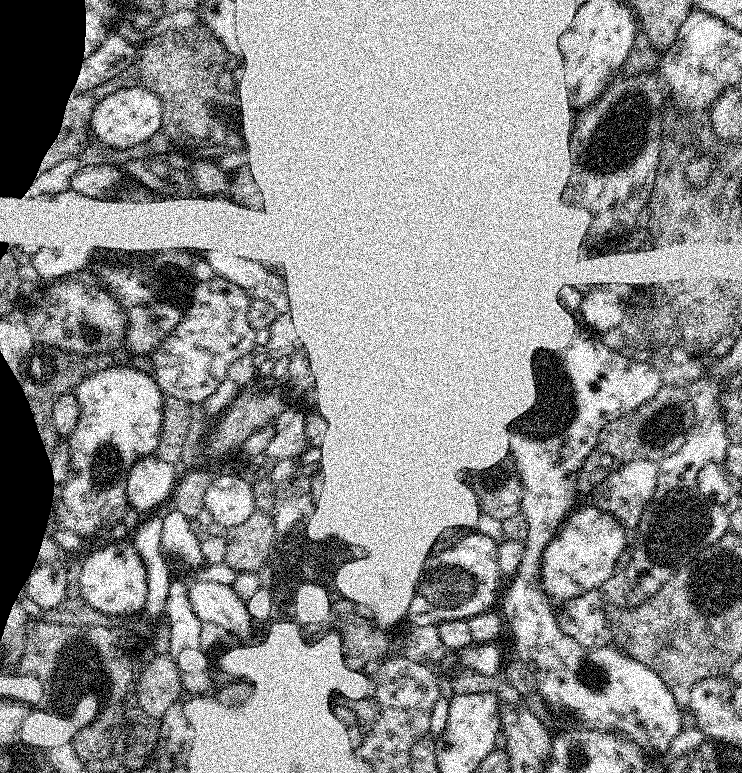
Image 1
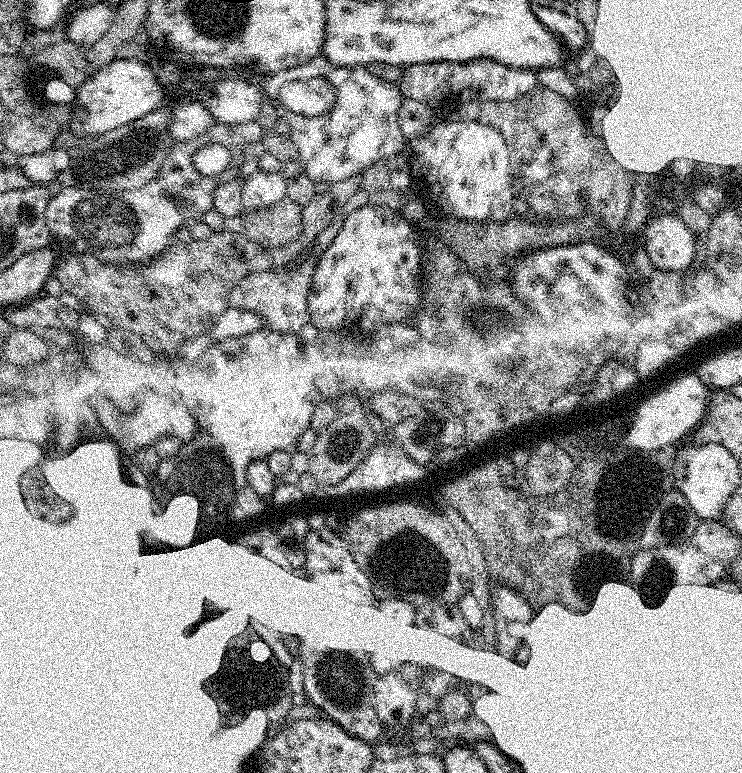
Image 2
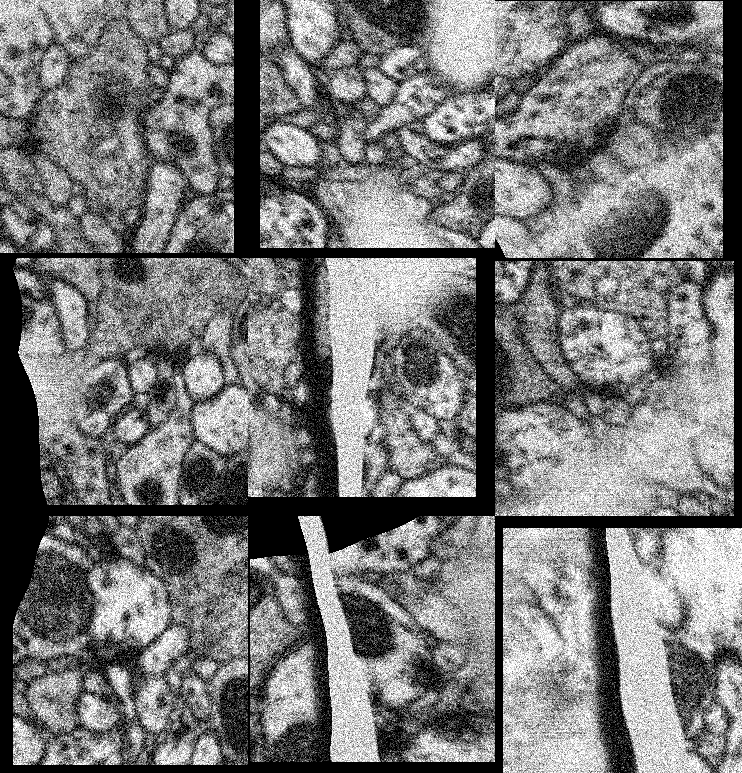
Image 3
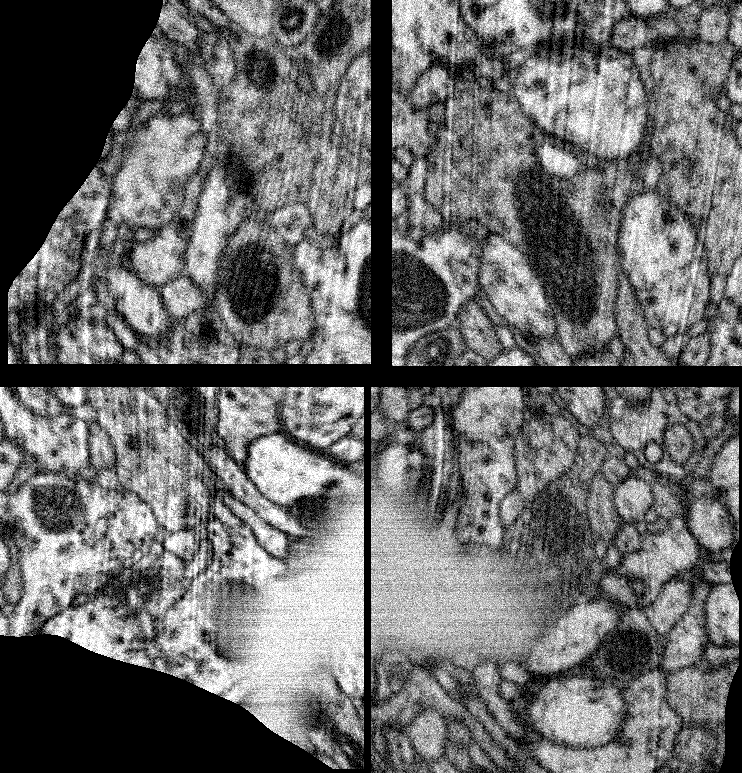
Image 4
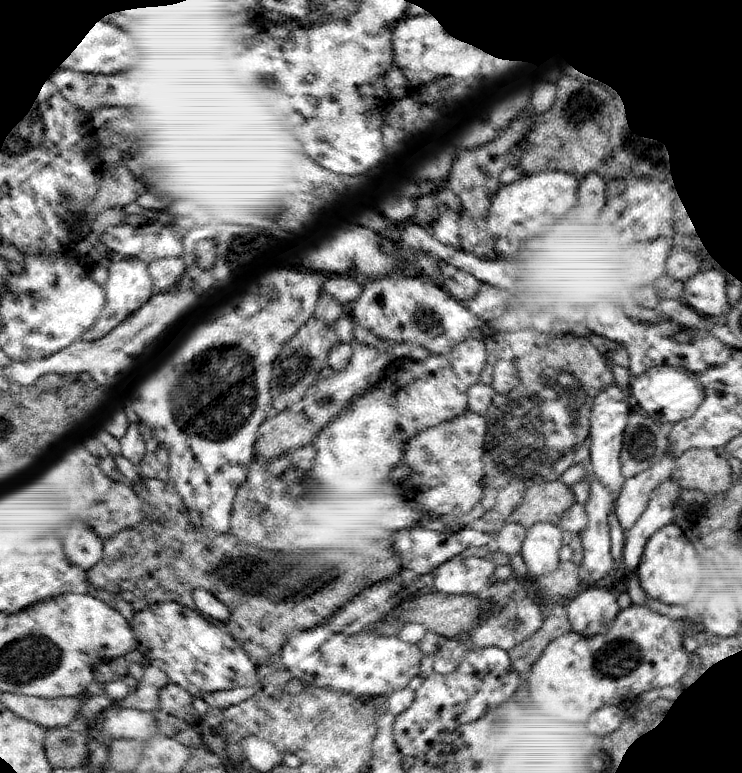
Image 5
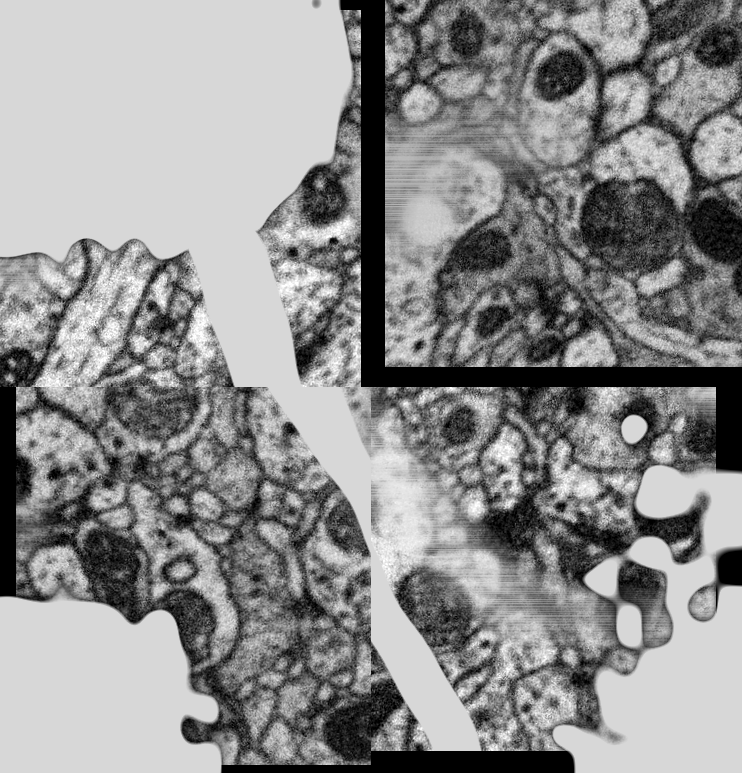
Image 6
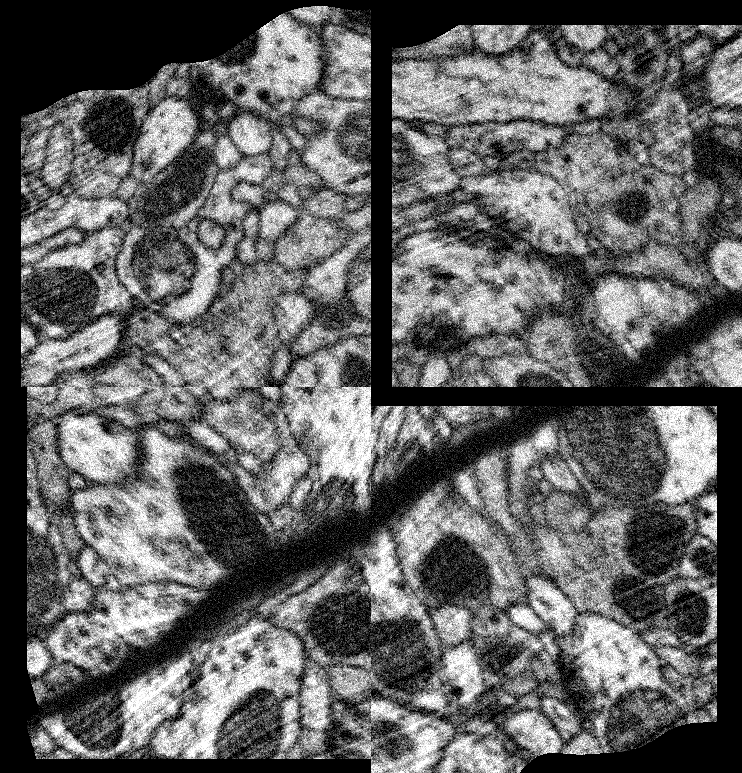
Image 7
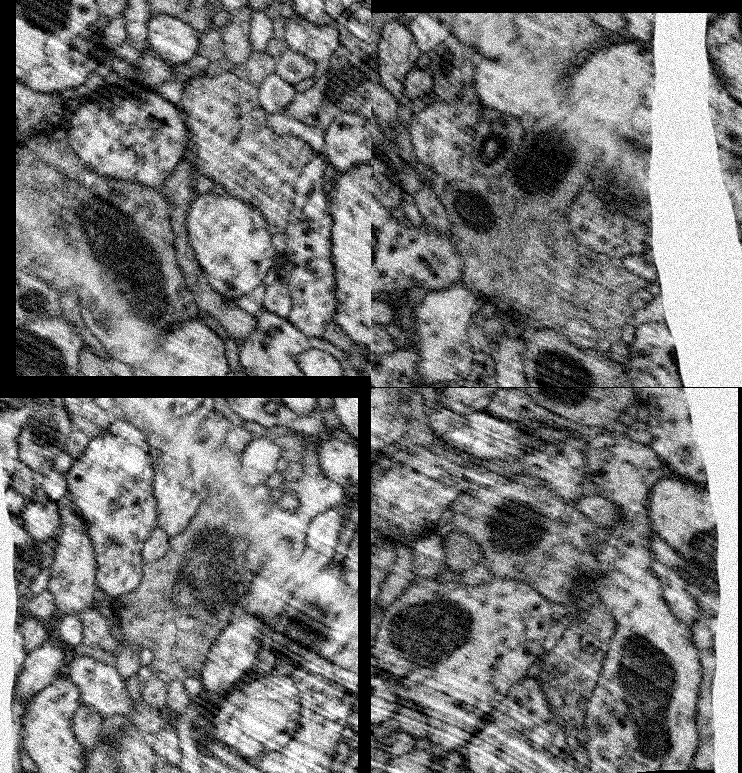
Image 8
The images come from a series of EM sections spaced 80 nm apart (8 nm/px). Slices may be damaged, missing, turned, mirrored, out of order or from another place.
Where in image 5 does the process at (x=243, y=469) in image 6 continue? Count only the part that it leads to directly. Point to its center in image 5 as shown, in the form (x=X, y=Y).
(x=549, y=502)

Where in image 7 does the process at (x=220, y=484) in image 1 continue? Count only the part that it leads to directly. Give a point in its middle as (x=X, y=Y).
(x=274, y=217)

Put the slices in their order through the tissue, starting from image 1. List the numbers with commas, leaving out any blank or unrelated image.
1, 5, 4, 8, 3, 2, 7, 6

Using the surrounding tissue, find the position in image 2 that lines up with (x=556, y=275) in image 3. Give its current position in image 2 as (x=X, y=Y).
(x=555, y=219)

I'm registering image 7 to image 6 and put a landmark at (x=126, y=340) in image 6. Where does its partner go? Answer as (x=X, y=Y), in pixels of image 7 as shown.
(x=465, y=125)

